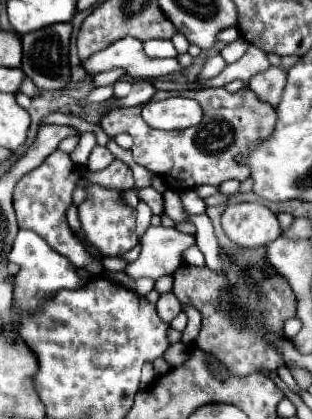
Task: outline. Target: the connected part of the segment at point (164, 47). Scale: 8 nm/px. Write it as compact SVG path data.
M165 39L145 41L143 47L145 47L145 53L147 53L149 57L177 57L177 55L179 55L179 53L175 51L173 43L171 43L171 41L165 41Z

